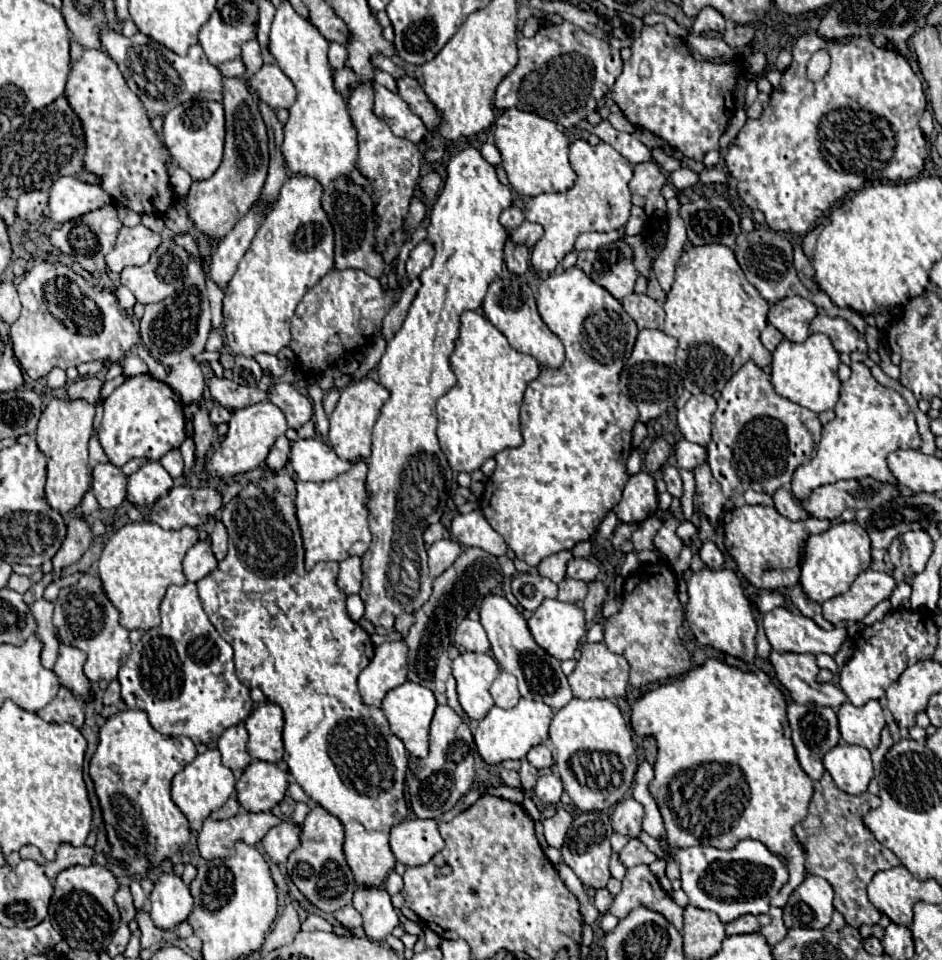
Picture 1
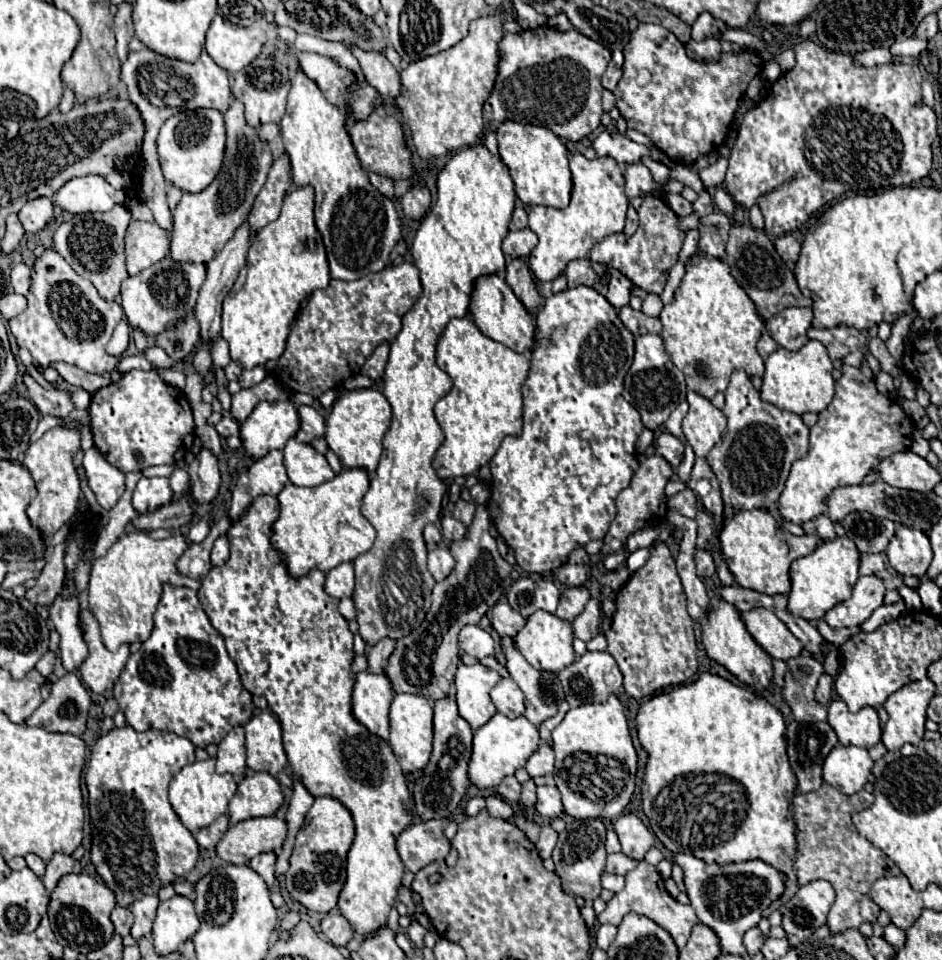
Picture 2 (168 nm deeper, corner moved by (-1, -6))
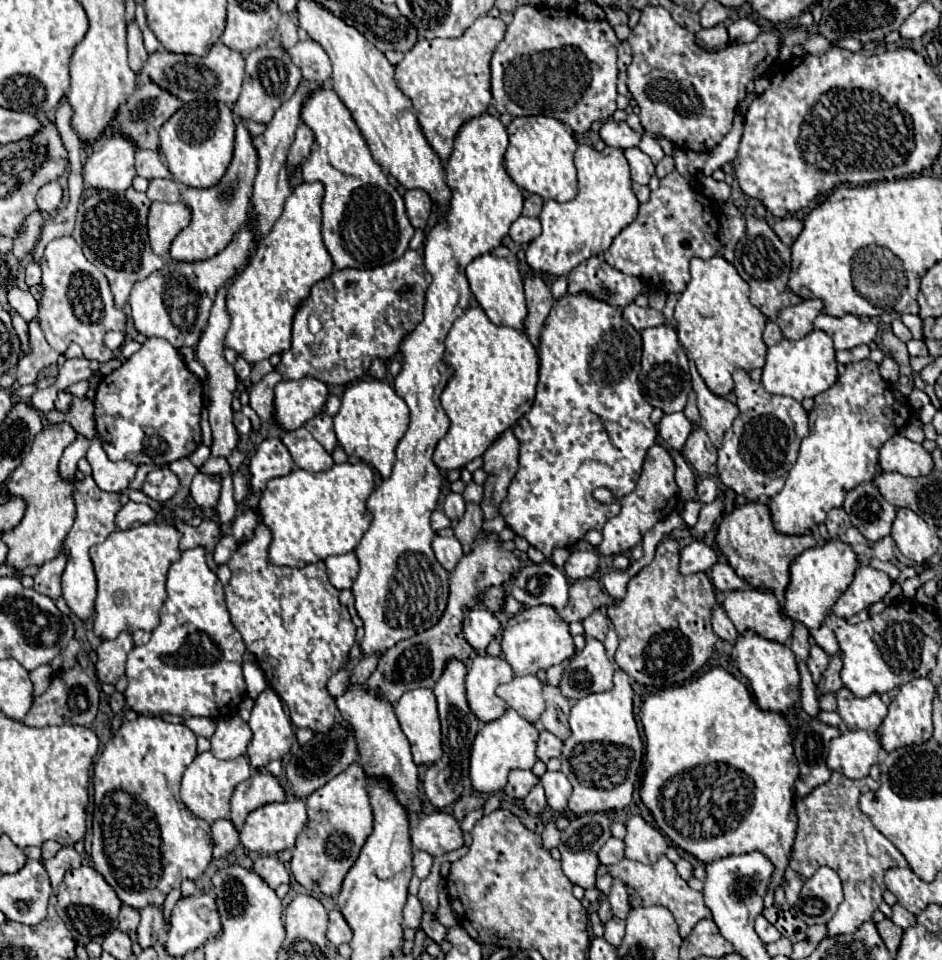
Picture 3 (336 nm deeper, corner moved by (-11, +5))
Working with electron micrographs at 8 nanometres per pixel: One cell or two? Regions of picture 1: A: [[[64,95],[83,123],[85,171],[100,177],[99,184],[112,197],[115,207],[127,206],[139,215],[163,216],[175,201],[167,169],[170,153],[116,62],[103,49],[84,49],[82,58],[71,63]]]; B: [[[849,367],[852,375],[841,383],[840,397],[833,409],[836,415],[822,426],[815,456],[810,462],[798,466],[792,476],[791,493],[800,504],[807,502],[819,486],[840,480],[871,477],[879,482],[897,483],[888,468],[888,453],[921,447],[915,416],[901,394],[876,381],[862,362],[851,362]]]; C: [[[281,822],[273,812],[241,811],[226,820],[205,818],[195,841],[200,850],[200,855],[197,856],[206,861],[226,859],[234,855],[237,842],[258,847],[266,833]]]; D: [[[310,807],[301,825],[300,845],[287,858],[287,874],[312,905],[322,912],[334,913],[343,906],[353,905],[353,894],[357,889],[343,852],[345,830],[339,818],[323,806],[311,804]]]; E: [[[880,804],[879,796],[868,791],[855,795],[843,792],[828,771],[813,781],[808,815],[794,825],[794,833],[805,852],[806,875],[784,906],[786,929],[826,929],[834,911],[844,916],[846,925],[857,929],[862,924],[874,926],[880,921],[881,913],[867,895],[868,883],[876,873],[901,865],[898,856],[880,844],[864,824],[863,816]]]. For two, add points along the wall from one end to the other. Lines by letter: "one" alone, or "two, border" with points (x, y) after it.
A: one
B: one
C: one
D: one
E: two, border (806, 874), (820, 875), (831, 885), (833, 890), (832, 904), (835, 910)

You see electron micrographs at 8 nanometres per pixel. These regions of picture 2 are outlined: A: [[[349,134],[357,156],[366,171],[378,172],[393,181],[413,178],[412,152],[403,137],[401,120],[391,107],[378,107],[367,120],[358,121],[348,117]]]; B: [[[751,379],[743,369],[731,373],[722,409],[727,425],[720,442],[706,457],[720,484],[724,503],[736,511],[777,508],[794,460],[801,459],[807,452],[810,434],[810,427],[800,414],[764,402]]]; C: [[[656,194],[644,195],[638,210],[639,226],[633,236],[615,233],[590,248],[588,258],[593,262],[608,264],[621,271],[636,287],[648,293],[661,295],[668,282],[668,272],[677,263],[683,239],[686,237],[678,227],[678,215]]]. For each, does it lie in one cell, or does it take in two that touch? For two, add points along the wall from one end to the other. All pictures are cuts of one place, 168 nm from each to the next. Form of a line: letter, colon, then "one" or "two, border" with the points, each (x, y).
A: one
B: one
C: one

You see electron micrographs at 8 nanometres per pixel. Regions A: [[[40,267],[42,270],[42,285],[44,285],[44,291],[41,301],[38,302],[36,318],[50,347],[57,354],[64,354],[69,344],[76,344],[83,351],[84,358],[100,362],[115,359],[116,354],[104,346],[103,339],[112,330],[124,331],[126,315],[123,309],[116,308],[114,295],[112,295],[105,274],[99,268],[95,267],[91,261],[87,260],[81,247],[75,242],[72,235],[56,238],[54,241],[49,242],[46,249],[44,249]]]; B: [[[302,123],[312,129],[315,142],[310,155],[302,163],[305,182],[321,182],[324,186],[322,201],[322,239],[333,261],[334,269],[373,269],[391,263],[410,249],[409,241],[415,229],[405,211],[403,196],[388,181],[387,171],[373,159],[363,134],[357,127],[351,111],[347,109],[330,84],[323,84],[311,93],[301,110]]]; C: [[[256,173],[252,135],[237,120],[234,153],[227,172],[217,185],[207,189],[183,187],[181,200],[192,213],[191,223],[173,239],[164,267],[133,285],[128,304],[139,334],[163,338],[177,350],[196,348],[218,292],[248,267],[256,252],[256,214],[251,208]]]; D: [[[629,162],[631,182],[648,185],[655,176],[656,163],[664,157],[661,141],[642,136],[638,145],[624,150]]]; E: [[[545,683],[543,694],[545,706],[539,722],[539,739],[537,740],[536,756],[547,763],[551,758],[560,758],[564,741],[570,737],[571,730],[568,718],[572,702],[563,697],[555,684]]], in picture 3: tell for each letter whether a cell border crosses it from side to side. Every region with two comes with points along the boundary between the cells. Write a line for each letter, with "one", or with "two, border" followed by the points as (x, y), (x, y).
A: one
B: one
C: two, border (250, 207), (244, 223), (229, 242), (210, 258), (191, 262), (169, 259)
D: two, border (636, 147), (646, 155), (655, 164)
E: two, border (541, 729), (552, 732), (563, 741)

